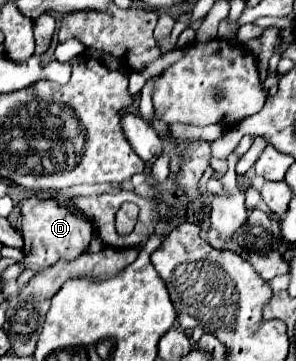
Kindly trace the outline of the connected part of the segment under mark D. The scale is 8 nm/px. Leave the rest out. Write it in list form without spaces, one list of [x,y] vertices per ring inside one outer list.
[[[39,195],[27,197],[21,203],[21,235],[23,235],[23,267],[31,271],[41,271],[53,265],[57,259],[75,259],[85,253],[93,235],[91,221],[75,211],[59,203],[57,199],[43,199]]]

